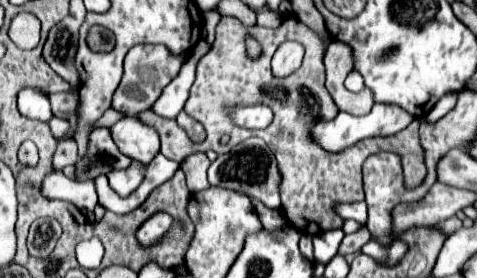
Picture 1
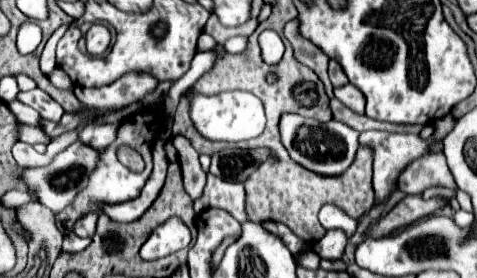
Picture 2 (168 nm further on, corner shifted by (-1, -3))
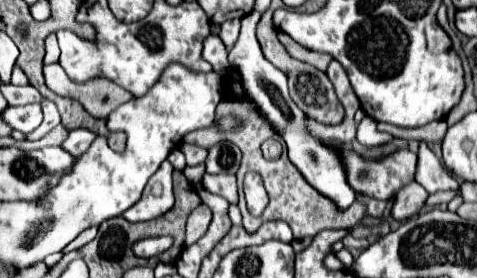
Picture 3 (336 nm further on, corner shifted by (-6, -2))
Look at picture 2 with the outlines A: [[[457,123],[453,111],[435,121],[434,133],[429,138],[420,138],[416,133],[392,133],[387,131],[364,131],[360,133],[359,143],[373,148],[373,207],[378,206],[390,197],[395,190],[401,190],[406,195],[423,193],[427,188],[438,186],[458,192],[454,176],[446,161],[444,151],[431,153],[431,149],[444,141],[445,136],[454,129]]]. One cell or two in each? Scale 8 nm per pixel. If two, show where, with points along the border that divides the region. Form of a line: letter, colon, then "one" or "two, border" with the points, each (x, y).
A: two, border (431, 153), (422, 155), (414, 160), (399, 175), (397, 180), (398, 189)

